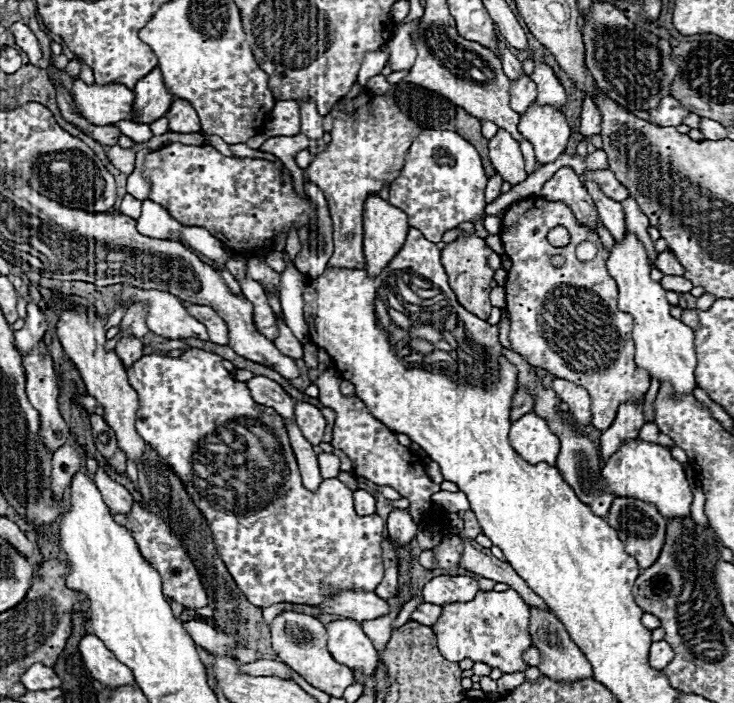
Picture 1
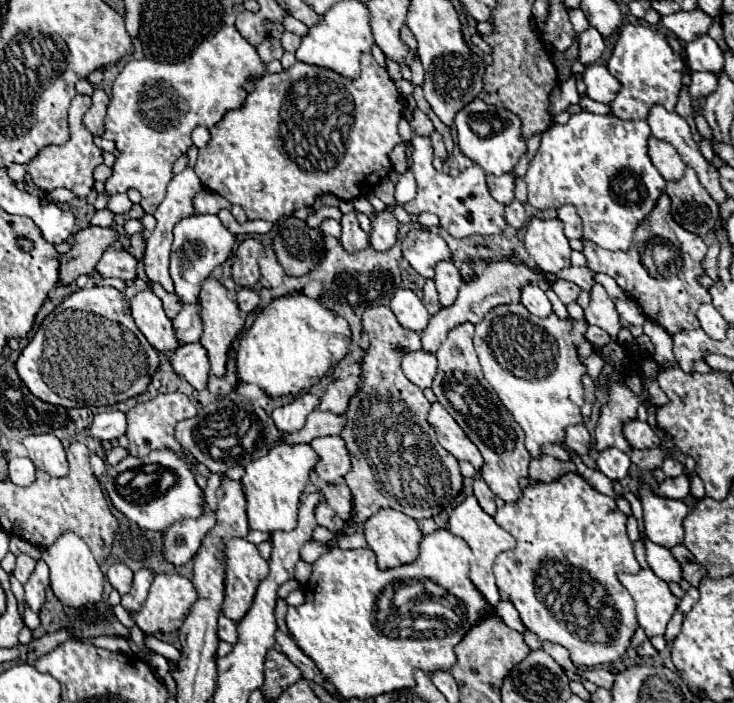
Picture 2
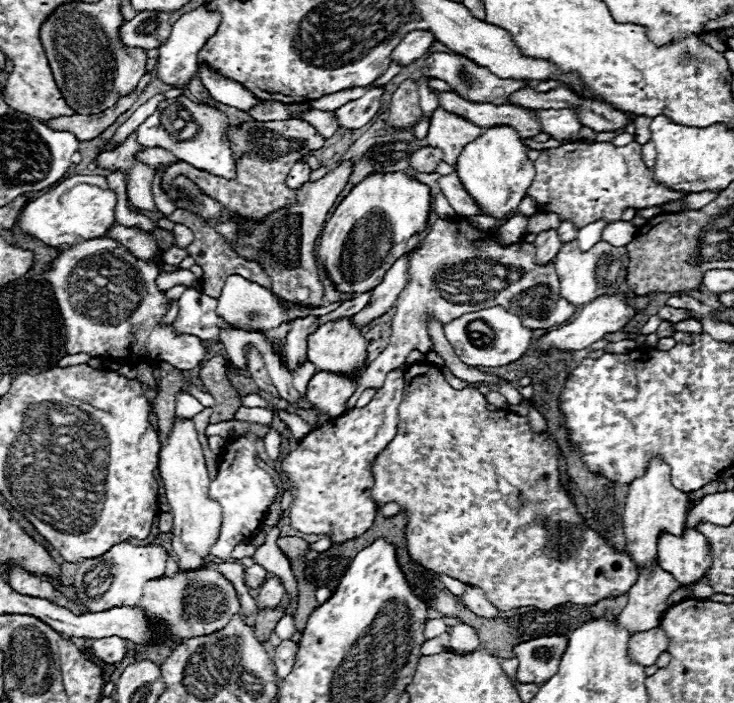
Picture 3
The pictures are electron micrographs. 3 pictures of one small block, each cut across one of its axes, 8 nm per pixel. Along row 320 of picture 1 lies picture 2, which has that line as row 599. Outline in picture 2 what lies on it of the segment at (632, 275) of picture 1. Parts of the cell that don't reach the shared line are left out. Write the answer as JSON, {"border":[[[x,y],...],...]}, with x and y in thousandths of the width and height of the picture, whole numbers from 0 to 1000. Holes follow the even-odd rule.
{"border":[[[886,808],[872,811],[869,817],[842,817],[842,825],[864,851],[869,885],[883,908],[902,905],[907,888],[926,859],[926,851],[921,851],[910,831],[899,825]]]}

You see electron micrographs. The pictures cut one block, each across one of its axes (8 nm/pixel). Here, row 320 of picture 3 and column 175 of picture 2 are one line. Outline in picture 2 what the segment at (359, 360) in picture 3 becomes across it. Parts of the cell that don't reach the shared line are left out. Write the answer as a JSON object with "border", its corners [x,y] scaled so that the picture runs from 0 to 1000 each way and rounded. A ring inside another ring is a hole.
{"border":[[[188,415],[180,424],[180,452],[215,501],[232,504],[245,492],[234,455],[226,450],[221,427],[210,415]]]}

